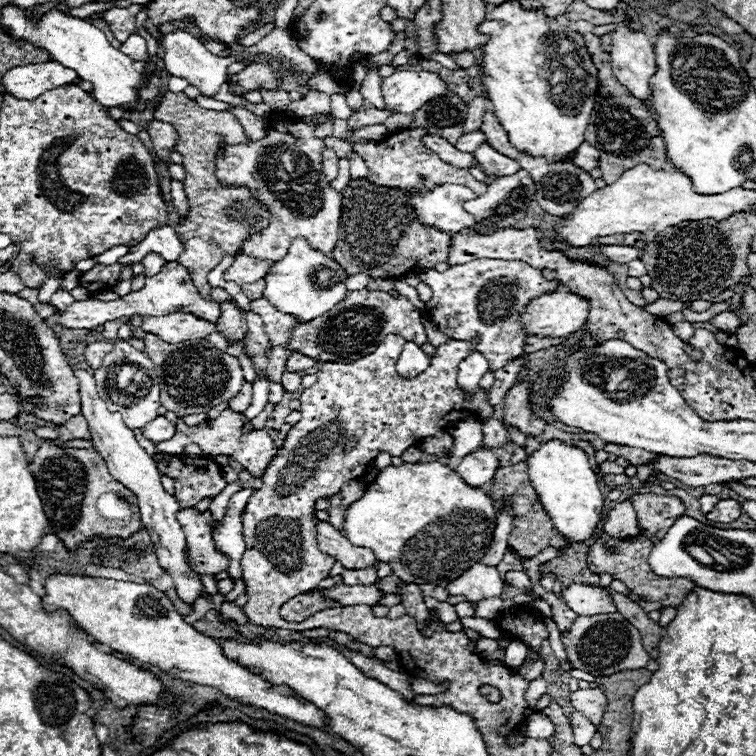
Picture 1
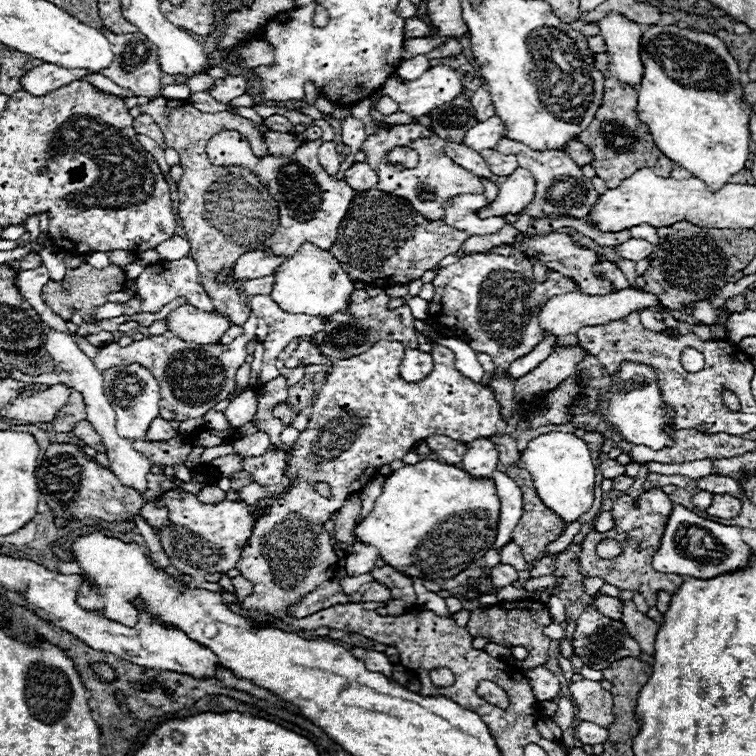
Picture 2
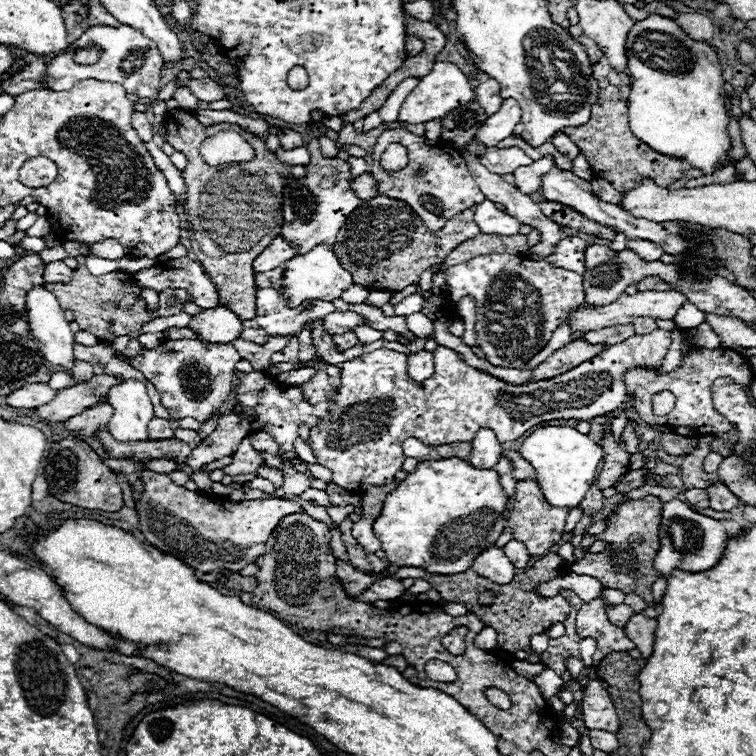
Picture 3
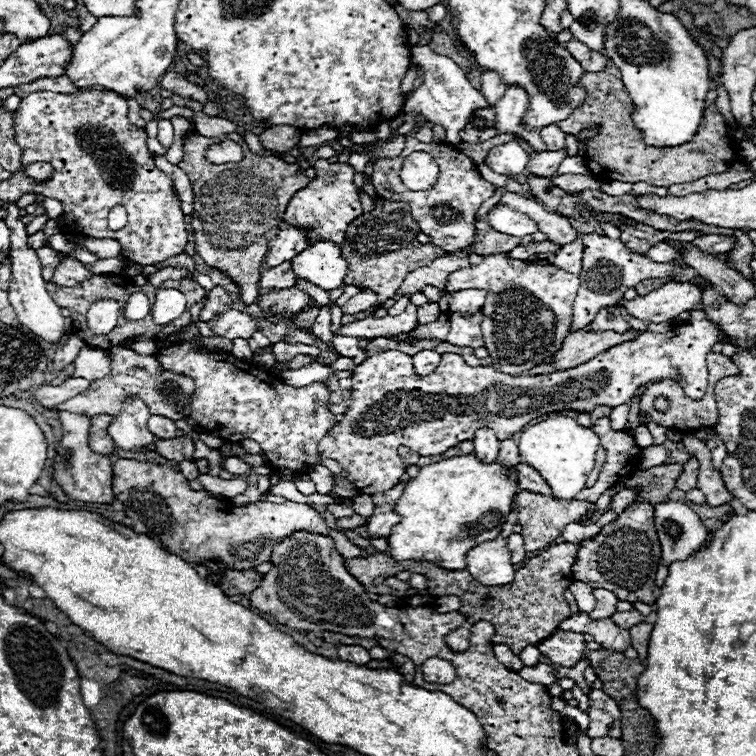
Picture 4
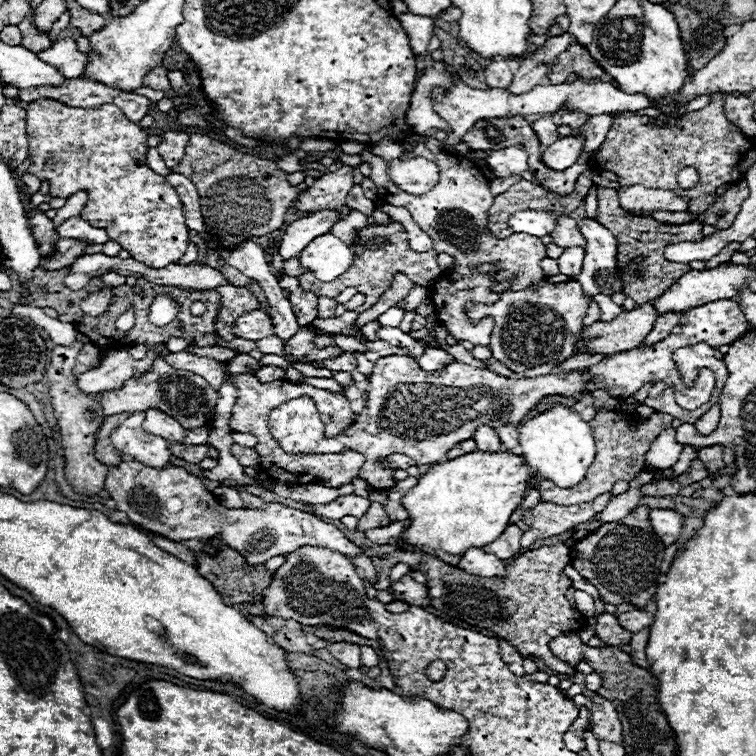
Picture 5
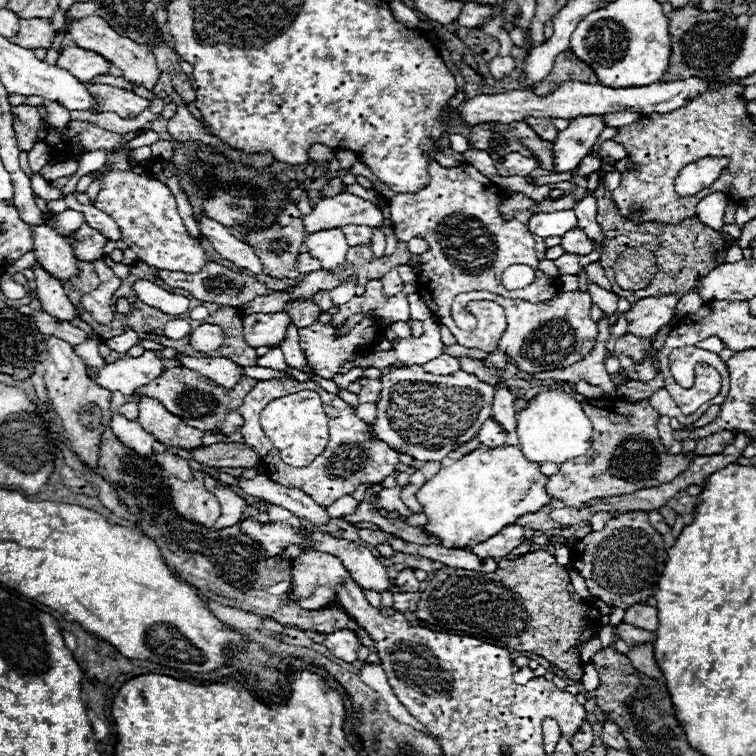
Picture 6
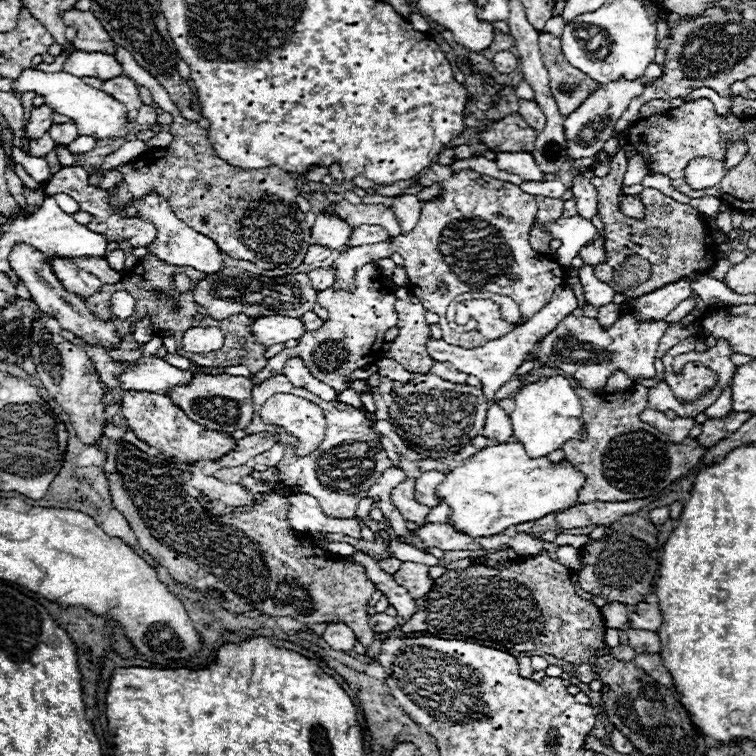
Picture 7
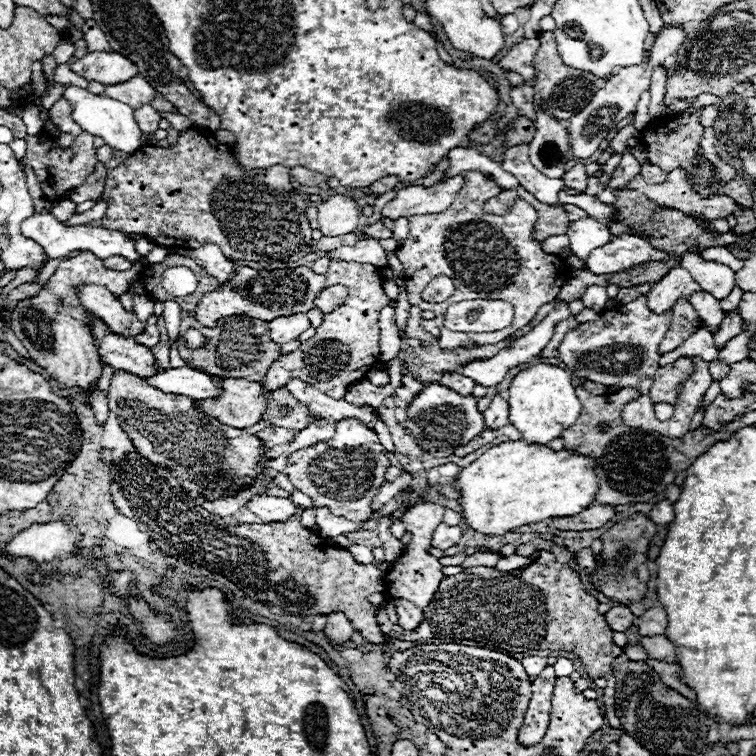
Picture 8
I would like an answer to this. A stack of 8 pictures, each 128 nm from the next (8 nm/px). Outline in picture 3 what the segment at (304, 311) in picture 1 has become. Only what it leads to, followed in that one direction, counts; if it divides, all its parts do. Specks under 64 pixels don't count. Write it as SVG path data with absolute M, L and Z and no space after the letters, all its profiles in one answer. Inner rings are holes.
M320 244L314 246L310 252L294 256L292 260L288 260L284 264L284 274L282 274L282 300L288 302L290 308L300 306L302 302L314 302L314 300L324 300L324 302L332 302L336 298L340 298L340 294L344 290L348 290L352 286L352 274L348 270L344 270L336 258L336 254ZM367 325L357 326L355 328L355 334L360 344L369 344L382 338L382 332L377 331Z

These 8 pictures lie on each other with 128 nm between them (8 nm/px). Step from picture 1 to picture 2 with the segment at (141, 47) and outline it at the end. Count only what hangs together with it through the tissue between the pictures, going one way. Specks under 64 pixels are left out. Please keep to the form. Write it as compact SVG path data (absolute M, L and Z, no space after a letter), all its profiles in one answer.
M102 30L106 34L106 38L112 42L112 52L116 54L116 62L112 62L112 66L108 70L102 70L102 74L106 78L110 78L112 82L116 82L118 86L132 90L136 96L148 96L148 98L156 98L162 92L160 86L160 78L162 78L162 70L158 66L158 50L152 42L142 42L142 34L134 32L134 34L114 34L110 30Z

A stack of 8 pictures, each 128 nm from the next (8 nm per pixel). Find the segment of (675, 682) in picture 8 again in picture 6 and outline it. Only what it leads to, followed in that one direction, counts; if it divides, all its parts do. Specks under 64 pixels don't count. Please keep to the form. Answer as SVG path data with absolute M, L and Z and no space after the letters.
M652 644L632 646L626 656L630 658L632 666L638 672L642 672L642 674L646 674L650 678L662 678L662 672L660 672L660 668L658 668L658 664L654 660L654 648L652 648Z

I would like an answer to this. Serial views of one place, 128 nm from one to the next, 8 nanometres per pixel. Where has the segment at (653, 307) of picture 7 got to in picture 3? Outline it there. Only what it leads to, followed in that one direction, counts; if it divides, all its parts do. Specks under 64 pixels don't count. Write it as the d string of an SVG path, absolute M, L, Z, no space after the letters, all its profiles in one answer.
M572 340L568 346L562 346L546 362L542 362L538 368L534 368L530 380L538 382L538 380L544 380L544 378L554 378L558 374L564 374L564 372L572 370L574 366L578 366L580 362L594 358L600 352L602 352L602 346L592 346L588 342Z

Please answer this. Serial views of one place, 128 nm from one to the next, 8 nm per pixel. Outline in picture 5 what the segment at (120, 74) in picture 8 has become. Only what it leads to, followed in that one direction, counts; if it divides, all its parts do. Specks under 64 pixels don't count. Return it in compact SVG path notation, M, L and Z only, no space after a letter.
M60 38L50 48L36 54L42 62L54 66L64 74L64 78L76 78L82 76L86 66L86 54L82 54L76 48L76 42L72 38Z

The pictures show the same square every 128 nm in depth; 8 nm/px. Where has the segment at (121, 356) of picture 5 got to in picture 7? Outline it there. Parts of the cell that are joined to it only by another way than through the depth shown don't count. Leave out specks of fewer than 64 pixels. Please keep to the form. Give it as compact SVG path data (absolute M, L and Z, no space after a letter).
M160 336L144 344L142 356L136 360L136 364L124 366L122 374L118 376L122 390L142 390L142 392L164 394L164 390L180 382L188 382L188 378L192 378L190 372L174 368L166 360L156 358L156 352L162 346L163 339Z

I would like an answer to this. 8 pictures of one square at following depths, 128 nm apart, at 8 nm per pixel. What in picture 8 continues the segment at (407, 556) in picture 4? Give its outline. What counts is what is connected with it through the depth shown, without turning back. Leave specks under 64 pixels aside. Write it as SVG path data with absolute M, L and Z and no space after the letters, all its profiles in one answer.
M524 440L502 442L486 450L478 460L470 466L462 468L454 480L454 488L460 492L460 508L466 524L480 532L502 536L508 530L514 530L524 524L534 524L546 518L556 516L572 516L580 510L588 508L594 502L594 494L598 490L598 480L594 476L594 462L586 456L574 456L568 450L552 452L548 446L532 446Z

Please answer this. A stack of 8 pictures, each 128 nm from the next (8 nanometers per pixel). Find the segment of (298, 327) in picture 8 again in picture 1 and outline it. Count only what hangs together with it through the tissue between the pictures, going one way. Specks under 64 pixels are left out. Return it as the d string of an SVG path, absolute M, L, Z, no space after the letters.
M170 314L168 318L142 318L140 328L172 344L184 340L200 340L216 332L216 326L192 318L192 314Z

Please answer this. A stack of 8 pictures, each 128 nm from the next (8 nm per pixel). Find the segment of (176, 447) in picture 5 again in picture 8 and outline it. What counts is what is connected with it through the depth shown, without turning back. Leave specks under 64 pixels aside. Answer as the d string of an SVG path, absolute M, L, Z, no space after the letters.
M272 426L272 428L264 428L264 430L256 432L256 436L262 440L264 448L268 450L268 448L280 444L280 442L290 442L296 436L296 432L286 430L286 428L280 428L280 426Z

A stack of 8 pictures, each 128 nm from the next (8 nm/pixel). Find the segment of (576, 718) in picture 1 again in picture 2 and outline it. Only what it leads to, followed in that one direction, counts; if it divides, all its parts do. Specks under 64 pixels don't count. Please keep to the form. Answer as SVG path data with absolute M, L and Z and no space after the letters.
M580 720L580 722L576 724L576 738L578 738L582 744L590 744L590 746L594 746L594 744L604 744L606 738L608 738L606 734L608 734L608 730L602 728L602 726L596 726L594 722L584 722L584 720Z

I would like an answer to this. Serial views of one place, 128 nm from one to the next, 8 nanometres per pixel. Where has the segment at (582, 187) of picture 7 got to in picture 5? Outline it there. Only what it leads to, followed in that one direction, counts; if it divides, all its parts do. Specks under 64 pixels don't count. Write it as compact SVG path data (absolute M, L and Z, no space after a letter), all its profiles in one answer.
M586 218L580 224L580 232L586 238L584 266L578 274L578 282L582 284L584 294L592 298L596 294L612 296L622 292L624 282L620 280L620 268L616 260L618 242L612 232L592 218Z

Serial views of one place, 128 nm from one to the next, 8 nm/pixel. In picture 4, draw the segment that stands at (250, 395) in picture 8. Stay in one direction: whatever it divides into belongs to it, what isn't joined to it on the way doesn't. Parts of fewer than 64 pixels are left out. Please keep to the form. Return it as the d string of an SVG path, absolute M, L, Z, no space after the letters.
M114 346L110 350L110 358L112 358L112 370L108 376L90 382L88 390L54 406L52 410L54 412L64 410L64 412L86 414L86 416L94 416L94 414L110 414L112 416L112 414L120 412L120 402L124 402L124 398L136 394L138 398L144 398L144 402L148 402L148 408L152 410L152 414L164 414L172 420L188 418L188 398L194 392L194 382L190 378L184 378L174 372L162 372L162 368L154 356L136 354L130 348Z

